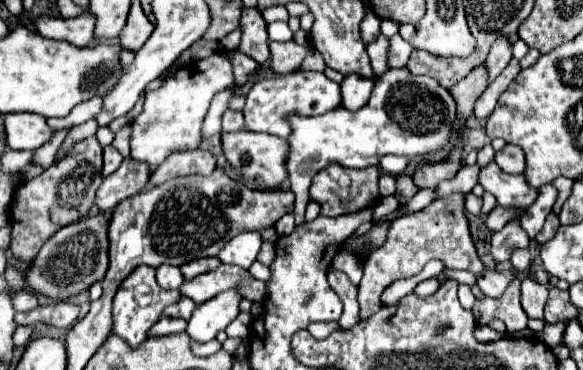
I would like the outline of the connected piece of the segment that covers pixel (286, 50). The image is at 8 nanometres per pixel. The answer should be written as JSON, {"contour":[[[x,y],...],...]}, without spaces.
{"contour":[[[293,40],[283,44],[271,42],[271,58],[273,58],[275,72],[295,72],[307,54],[309,54],[309,48],[299,46]]]}

